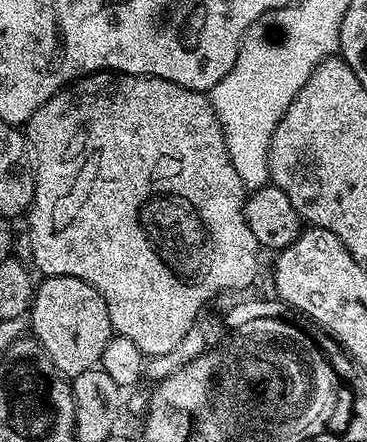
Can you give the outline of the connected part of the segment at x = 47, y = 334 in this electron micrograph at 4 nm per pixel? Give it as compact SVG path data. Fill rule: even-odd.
M46 277L35 286L32 295L30 333L44 348L46 355L50 355L58 372L71 379L82 371L99 366L102 351L106 351L106 343L113 337L114 330L110 323L110 311L106 311L106 299L102 299L102 295L98 295L98 291L90 287L90 283L73 277Z

